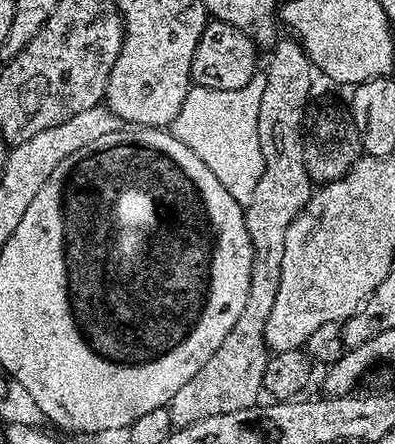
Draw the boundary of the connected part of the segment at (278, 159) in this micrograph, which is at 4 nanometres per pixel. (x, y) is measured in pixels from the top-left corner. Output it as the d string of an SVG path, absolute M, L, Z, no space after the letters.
M295 37L284 38L272 50L272 59L266 69L266 88L262 88L262 104L258 104L258 144L262 148L262 176L254 188L254 196L244 207L246 228L252 240L252 279L250 292L246 296L246 308L242 308L242 316L226 340L218 344L218 352L198 368L191 380L186 380L178 392L168 401L167 408L173 427L189 426L198 420L206 420L210 416L222 416L226 412L250 410L261 401L264 389L263 374L266 372L270 357L266 340L266 322L270 320L269 312L274 308L274 300L278 300L278 284L282 280L282 252L286 252L286 232L297 216L304 212L305 206L312 201L313 185L304 168L304 144L302 141L302 118L300 122L300 102L308 98L308 89L312 86L314 67L303 52L301 43Z

